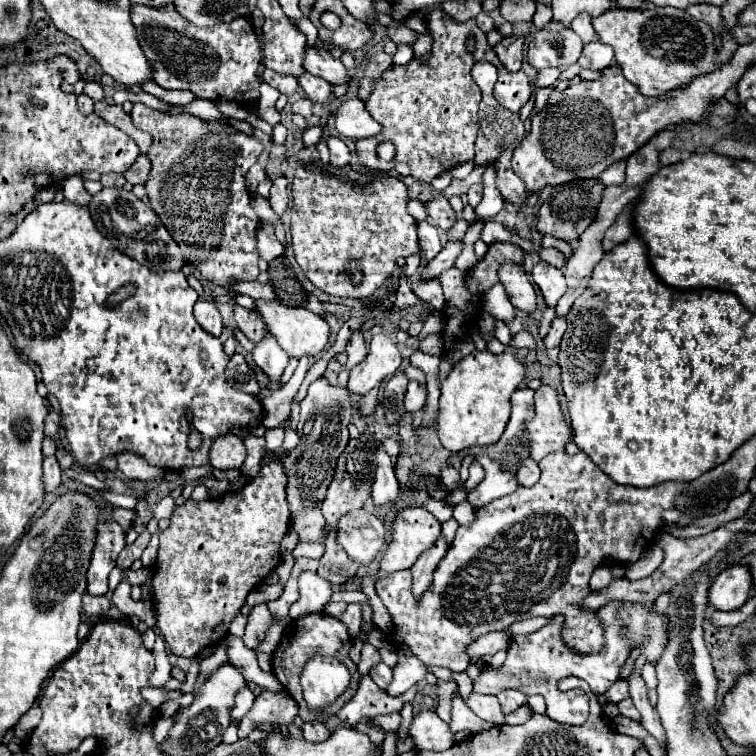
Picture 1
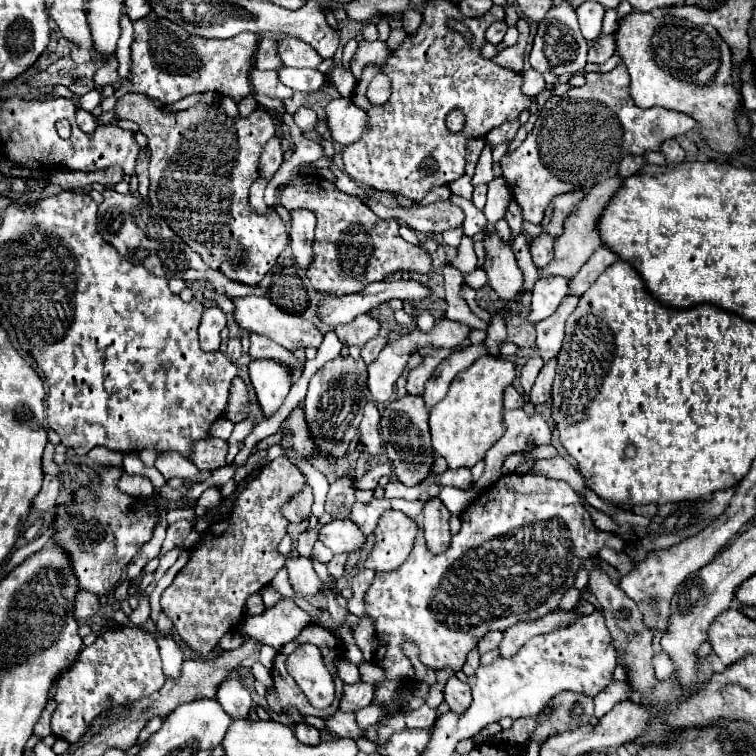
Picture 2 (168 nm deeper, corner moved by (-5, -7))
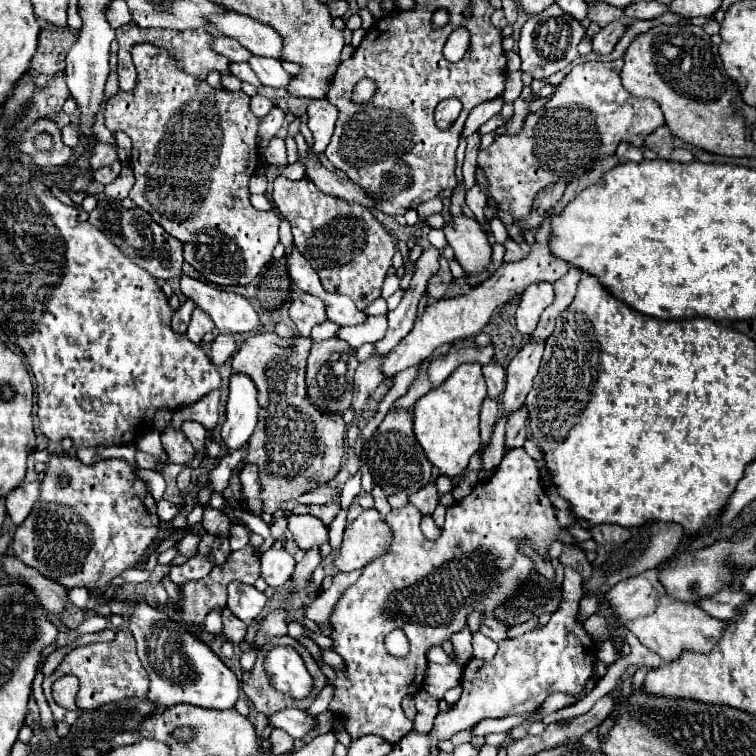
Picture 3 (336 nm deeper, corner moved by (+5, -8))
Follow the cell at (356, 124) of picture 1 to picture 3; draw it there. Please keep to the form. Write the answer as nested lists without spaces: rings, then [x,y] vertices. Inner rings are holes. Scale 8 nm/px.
[[[314,99],[308,105],[306,115],[308,115],[308,129],[312,131],[312,137],[314,137],[312,151],[316,155],[320,155],[320,153],[324,153],[326,145],[330,143],[330,137],[334,133],[334,125],[336,125],[336,119],[338,119],[338,111],[328,101]]]

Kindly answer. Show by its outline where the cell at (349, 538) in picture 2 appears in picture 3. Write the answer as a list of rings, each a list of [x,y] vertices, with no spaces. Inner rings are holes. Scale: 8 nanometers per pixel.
[[[290,515],[288,529],[294,537],[294,543],[304,551],[312,545],[322,545],[328,541],[328,529],[314,515]]]

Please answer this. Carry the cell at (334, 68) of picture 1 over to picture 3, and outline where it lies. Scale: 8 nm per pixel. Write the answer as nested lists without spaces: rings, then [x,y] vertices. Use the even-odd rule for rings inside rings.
[[[224,11],[216,17],[208,17],[208,21],[212,21],[212,27],[220,35],[240,41],[240,45],[244,45],[250,53],[280,59],[282,37],[270,25],[258,23],[234,11]]]

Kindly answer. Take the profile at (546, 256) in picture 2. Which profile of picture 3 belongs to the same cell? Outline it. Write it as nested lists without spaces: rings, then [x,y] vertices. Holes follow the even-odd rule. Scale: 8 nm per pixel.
[[[510,239],[504,243],[504,247],[506,247],[506,255],[504,255],[506,261],[520,261],[530,251],[528,243],[516,243],[516,241],[510,241]]]

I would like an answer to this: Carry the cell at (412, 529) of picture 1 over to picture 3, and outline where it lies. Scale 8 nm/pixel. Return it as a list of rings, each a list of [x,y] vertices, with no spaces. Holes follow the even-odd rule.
[[[376,509],[362,511],[344,529],[344,539],[334,555],[336,569],[348,573],[362,569],[372,559],[384,555],[392,539],[390,527]]]

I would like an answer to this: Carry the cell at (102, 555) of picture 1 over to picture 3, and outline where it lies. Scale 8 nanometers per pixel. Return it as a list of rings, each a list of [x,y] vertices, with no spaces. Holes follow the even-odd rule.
[[[52,455],[46,465],[44,479],[40,481],[40,497],[32,507],[28,519],[16,529],[12,551],[22,563],[34,567],[44,577],[68,589],[102,589],[114,577],[134,567],[142,559],[142,555],[158,535],[158,525],[160,519],[156,513],[154,497],[148,493],[146,483],[136,475],[136,469],[124,459],[106,459],[98,461],[96,465],[84,465],[70,455]],[[58,473],[70,475],[68,487],[58,485]]]

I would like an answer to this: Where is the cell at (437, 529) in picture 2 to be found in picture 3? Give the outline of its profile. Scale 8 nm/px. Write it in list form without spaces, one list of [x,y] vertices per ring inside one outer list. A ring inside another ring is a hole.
[[[432,481],[426,487],[422,487],[420,491],[416,491],[410,497],[410,503],[416,505],[422,515],[430,515],[436,509],[436,505],[438,505],[438,489],[436,489],[436,483]]]

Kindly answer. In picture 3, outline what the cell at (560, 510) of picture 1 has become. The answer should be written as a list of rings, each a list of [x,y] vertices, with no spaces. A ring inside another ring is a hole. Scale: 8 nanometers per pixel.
[[[524,449],[508,451],[488,483],[478,483],[468,497],[448,507],[444,531],[436,541],[422,535],[418,509],[412,503],[400,509],[392,509],[384,521],[392,529],[392,543],[386,555],[378,557],[378,561],[370,561],[368,567],[364,567],[360,579],[350,585],[336,601],[328,619],[332,627],[332,649],[344,659],[344,671],[336,671],[334,681],[328,679],[328,685],[334,687],[334,697],[328,705],[328,711],[334,713],[334,717],[338,719],[344,717],[344,731],[352,739],[372,733],[388,743],[396,743],[414,727],[412,721],[404,715],[400,703],[406,695],[414,695],[422,689],[428,665],[428,649],[432,645],[440,645],[444,639],[450,639],[452,633],[460,631],[466,625],[466,617],[470,611],[494,611],[520,589],[522,579],[532,575],[534,563],[518,551],[516,539],[532,539],[538,545],[538,551],[546,559],[550,559],[546,555],[546,547],[556,541],[560,533],[568,531],[576,541],[588,541],[590,531],[582,529],[580,523],[570,529],[562,529],[558,525],[556,509],[552,507],[542,485],[538,483],[536,463]],[[394,629],[402,629],[410,643],[410,651],[402,659],[396,659],[384,647],[384,637]]]

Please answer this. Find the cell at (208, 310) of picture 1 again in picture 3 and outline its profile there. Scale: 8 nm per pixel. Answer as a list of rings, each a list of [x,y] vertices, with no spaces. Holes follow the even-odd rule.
[[[194,309],[192,311],[192,321],[190,321],[190,325],[188,325],[188,339],[190,341],[194,341],[196,345],[200,345],[200,341],[202,341],[202,337],[208,333],[208,331],[212,331],[214,329],[214,323],[212,323],[212,319],[208,317],[208,313],[204,313],[204,311],[200,311],[200,309]]]

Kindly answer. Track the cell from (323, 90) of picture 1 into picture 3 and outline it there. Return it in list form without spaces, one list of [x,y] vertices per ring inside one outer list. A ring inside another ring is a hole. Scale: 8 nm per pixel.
[[[252,55],[252,61],[248,61],[252,71],[258,75],[258,79],[262,81],[262,85],[270,85],[270,87],[286,87],[292,77],[282,69],[280,61],[272,59],[272,57],[256,57]]]

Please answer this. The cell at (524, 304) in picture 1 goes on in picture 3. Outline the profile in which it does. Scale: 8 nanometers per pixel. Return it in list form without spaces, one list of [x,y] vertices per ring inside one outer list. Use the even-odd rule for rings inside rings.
[[[450,215],[452,221],[444,223],[442,231],[448,245],[454,249],[456,259],[462,263],[466,275],[484,271],[492,259],[492,247],[474,217]]]

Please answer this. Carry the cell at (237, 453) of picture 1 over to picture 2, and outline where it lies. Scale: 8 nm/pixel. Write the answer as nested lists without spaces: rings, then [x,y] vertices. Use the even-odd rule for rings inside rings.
[[[208,438],[208,440],[200,440],[198,444],[194,444],[192,462],[202,472],[214,472],[216,468],[226,464],[226,456],[228,456],[228,442],[220,438]]]

